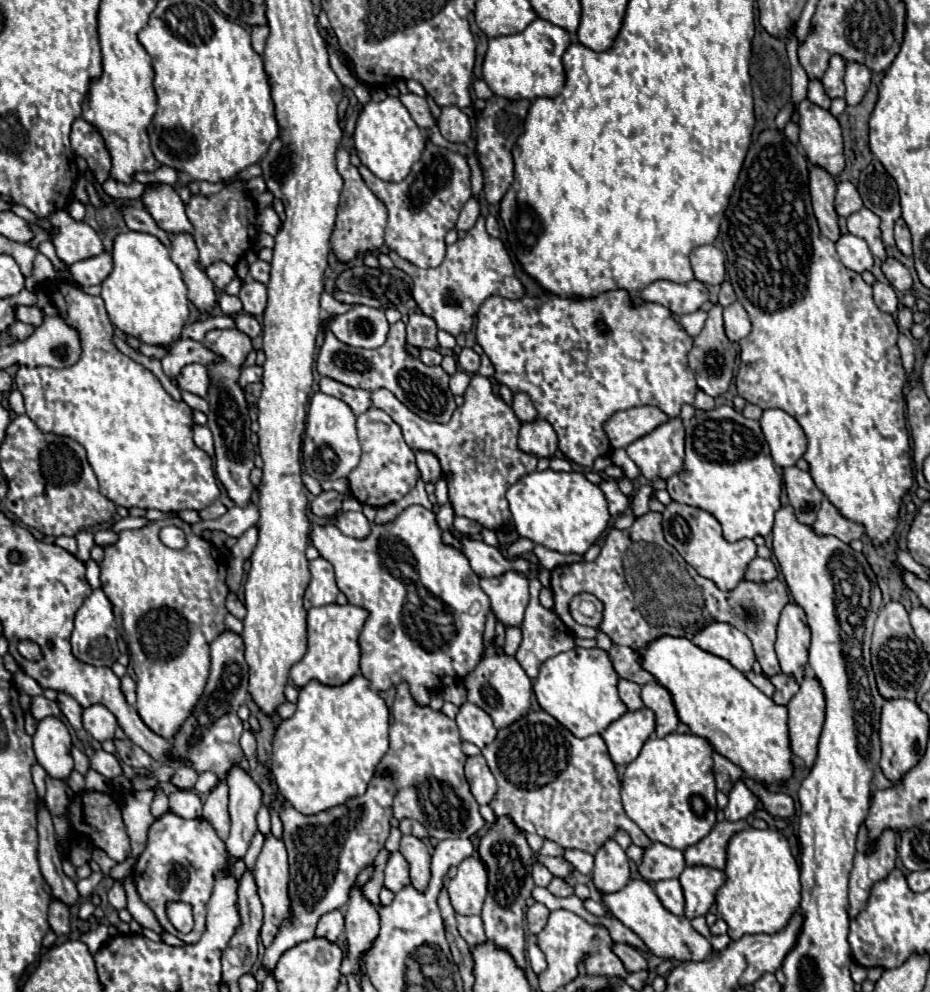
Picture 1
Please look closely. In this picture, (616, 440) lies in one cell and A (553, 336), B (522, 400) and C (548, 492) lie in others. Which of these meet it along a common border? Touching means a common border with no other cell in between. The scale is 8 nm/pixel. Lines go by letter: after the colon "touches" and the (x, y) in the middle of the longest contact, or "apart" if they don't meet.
A: touches (624, 409)
B: apart
C: apart

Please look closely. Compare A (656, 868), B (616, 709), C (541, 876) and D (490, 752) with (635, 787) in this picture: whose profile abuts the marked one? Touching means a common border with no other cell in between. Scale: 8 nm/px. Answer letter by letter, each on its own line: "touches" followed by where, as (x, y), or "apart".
A: touches (668, 846)
B: apart
C: apart
D: touches (630, 818)

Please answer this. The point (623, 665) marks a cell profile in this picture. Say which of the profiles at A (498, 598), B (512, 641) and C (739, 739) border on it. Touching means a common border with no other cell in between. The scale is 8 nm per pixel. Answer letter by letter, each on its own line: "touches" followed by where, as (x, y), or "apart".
A: apart
B: apart
C: touches (643, 668)

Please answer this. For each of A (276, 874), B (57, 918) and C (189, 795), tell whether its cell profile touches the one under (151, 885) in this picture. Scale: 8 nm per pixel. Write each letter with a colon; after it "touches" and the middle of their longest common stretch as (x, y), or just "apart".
A: apart
B: apart
C: touches (183, 816)

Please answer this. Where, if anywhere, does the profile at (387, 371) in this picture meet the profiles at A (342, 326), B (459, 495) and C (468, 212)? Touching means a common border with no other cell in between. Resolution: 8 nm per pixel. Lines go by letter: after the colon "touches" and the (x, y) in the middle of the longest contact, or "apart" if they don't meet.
A: touches (359, 347)
B: touches (411, 410)
C: apart

